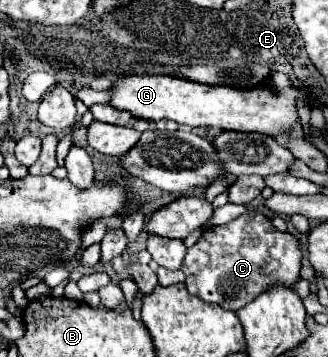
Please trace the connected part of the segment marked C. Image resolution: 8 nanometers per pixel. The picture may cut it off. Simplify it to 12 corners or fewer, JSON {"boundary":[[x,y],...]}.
{"boundary":[[251,211],[203,231],[181,271],[229,311],[295,283],[301,243]]}

